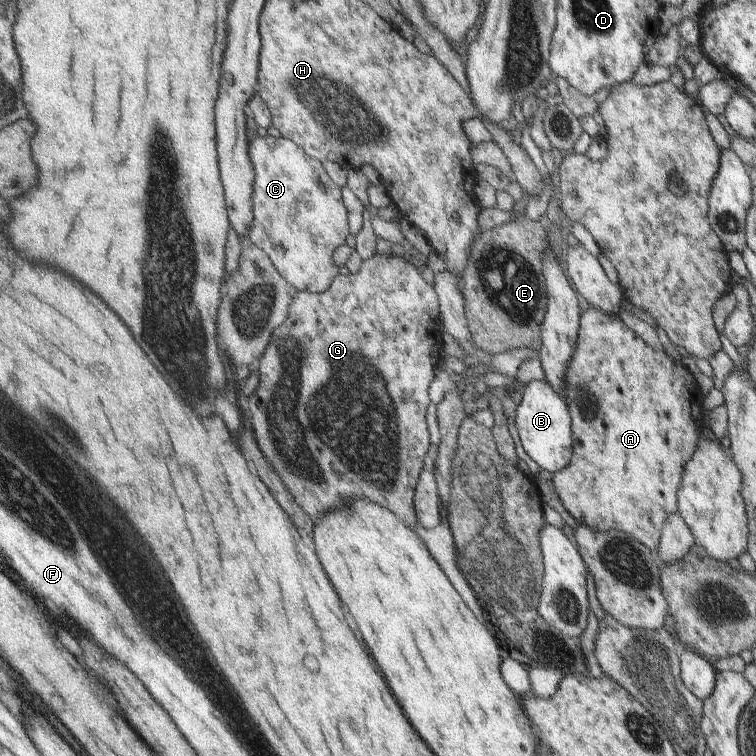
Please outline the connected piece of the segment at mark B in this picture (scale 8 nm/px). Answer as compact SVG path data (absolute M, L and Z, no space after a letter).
M531 381L523 387L515 410L515 426L521 448L540 469L557 473L571 464L574 440L569 409L546 382Z

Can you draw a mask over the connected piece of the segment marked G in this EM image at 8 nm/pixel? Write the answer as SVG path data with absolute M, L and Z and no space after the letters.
M378 255L362 260L360 269L354 274L335 276L334 283L322 293L297 291L288 308L286 322L277 328L271 335L269 346L265 354L256 363L258 373L258 387L247 399L250 428L261 454L265 460L271 462L269 466L279 476L279 480L286 486L297 506L309 518L316 519L327 511L344 507L353 497L367 498L383 508L388 508L400 521L409 528L418 522L415 516L414 496L418 488L418 480L428 468L427 456L433 456L434 447L427 432L425 412L427 406L433 404L429 400L429 384L435 378L435 347L441 349L440 338L444 335L439 322L439 298L433 290L433 284L423 280L423 272L415 268L410 259L394 255Z

